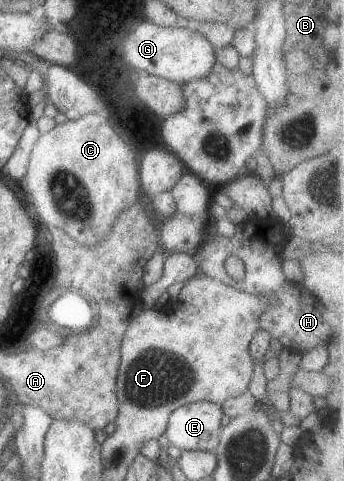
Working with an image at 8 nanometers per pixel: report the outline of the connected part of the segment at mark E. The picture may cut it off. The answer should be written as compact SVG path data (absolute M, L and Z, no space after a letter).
M196 401L175 408L168 415L164 436L180 451L213 451L219 445L221 405Z

